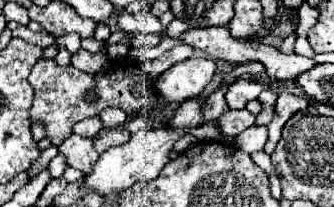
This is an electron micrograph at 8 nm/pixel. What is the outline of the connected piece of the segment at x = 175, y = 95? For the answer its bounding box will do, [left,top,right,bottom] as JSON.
[155,57,215,103]

